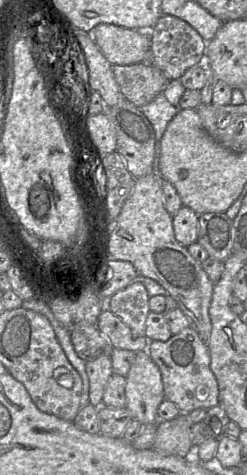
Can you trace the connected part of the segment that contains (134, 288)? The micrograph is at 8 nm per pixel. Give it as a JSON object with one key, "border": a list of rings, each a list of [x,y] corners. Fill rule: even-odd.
{"border":[[[133,281],[112,295],[106,308],[119,317],[136,336],[145,336],[145,322],[149,308],[148,292],[140,281]]]}

